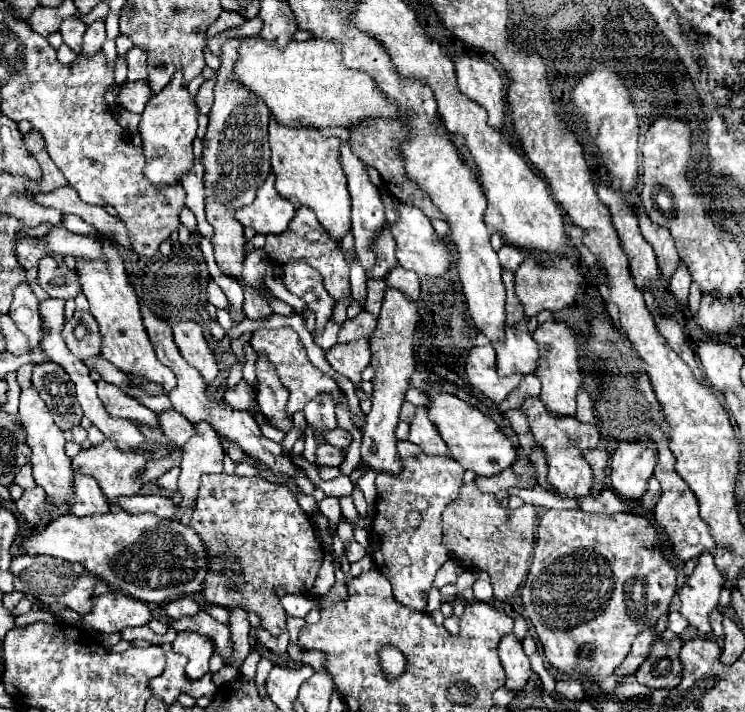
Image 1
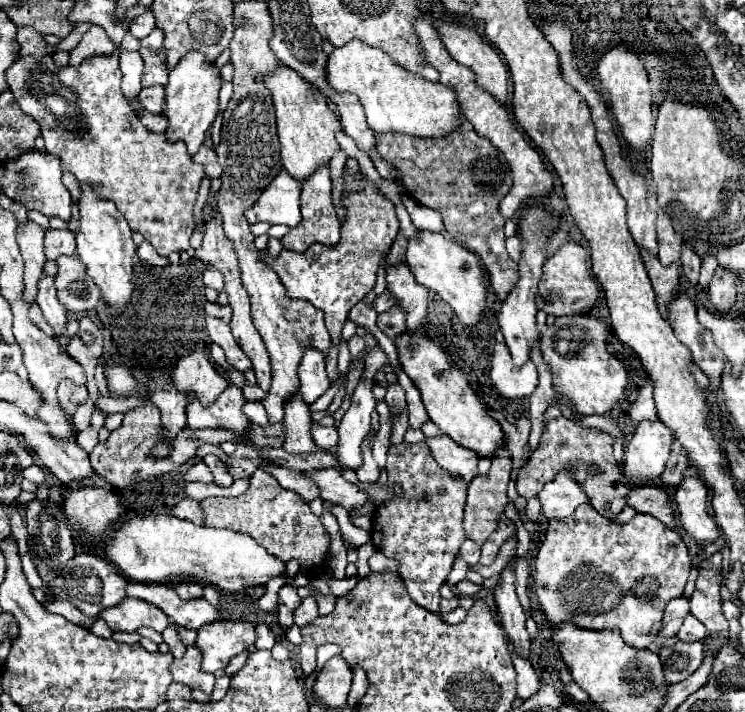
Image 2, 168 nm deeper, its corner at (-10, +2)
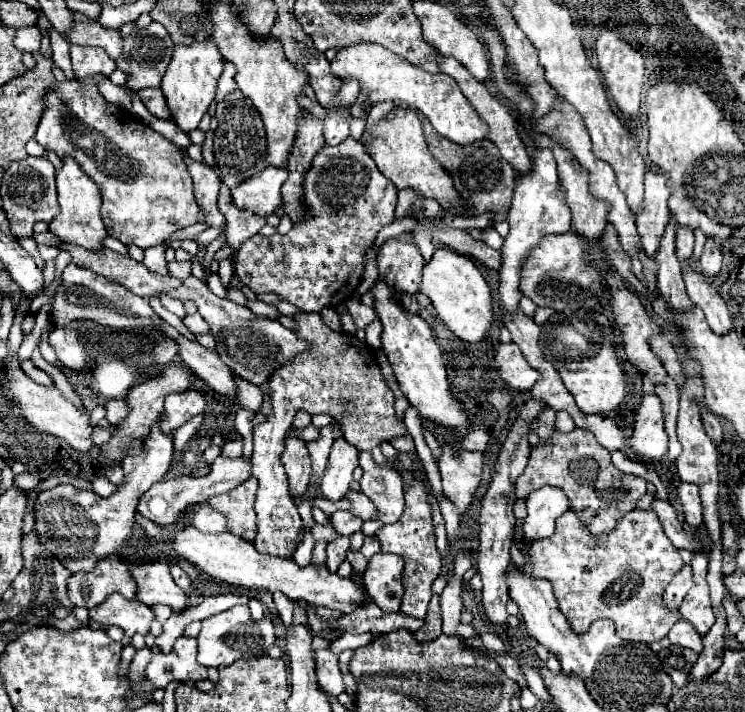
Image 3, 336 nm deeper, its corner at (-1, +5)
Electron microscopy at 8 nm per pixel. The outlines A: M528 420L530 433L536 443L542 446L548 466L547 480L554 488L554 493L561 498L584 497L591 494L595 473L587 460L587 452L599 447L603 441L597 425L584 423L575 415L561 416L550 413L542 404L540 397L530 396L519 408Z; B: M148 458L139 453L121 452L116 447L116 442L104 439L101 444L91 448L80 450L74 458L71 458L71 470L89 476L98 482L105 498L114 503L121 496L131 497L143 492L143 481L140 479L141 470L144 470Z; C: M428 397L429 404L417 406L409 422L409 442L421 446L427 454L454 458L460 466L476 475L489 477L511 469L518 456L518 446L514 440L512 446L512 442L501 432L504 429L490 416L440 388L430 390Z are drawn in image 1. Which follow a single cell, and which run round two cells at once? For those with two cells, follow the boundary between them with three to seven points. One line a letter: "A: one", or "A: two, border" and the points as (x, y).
A: one
B: one
C: two, border (427, 405), (428, 416), (437, 427), (439, 436), (447, 446), (451, 456)

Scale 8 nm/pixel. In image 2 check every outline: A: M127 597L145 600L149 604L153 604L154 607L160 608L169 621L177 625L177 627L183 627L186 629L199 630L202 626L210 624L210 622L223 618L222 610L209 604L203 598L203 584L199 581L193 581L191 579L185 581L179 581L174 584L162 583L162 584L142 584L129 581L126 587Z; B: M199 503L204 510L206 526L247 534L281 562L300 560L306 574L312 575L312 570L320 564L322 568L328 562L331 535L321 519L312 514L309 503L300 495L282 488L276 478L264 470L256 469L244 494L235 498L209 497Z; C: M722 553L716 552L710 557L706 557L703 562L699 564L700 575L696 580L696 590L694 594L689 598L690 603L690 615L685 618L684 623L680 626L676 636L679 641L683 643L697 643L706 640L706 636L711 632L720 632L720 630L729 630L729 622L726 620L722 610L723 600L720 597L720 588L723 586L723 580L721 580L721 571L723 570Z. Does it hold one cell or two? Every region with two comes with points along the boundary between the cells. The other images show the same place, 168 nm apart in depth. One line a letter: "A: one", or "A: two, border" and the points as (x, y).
A: two, border (175, 586), (175, 591), (183, 598), (201, 597)
B: one
C: two, border (690, 615), (693, 615), (709, 632)

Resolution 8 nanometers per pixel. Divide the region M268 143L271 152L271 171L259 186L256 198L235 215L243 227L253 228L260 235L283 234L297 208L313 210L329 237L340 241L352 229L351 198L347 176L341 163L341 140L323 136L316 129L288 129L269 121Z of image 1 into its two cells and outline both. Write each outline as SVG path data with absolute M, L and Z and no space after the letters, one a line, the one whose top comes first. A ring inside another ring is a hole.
M269 121L268 143L271 152L271 172L275 175L275 190L288 199L294 208L313 210L329 237L340 241L352 229L351 198L347 176L341 163L341 140L323 136L316 129L288 129Z
M270 171L259 186L256 198L249 206L243 206L235 215L243 227L253 228L260 235L283 234L297 209L288 199L281 198L275 190L275 175Z

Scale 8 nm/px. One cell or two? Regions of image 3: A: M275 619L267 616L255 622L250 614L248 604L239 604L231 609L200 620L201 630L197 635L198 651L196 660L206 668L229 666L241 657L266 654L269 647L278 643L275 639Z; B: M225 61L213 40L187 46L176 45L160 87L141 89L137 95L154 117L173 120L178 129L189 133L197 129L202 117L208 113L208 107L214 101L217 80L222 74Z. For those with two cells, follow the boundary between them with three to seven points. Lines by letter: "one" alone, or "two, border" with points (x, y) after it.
A: one
B: two, border (160, 87), (166, 103), (171, 119)

